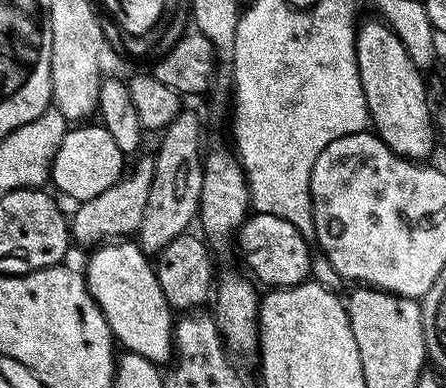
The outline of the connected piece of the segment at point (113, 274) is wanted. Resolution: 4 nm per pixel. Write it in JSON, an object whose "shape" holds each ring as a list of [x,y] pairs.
{"shape":[[[107,242],[92,252],[95,253],[85,267],[87,288],[101,314],[105,314],[112,336],[126,351],[141,354],[141,358],[149,358],[154,364],[166,365],[172,359],[175,342],[173,309],[165,294],[161,294],[161,282],[157,282],[147,253],[135,242]]]}

